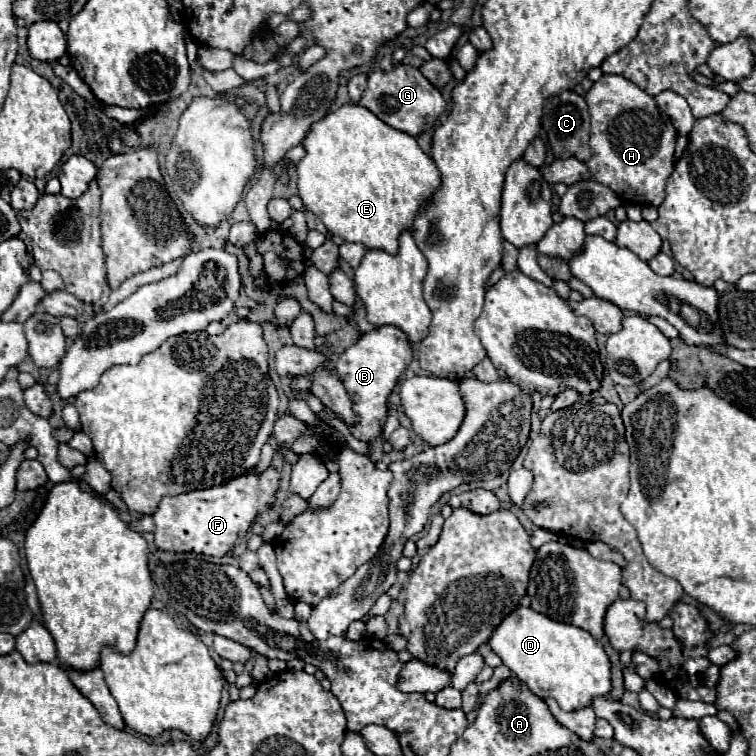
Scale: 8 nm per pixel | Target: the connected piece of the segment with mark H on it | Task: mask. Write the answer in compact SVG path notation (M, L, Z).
M604 74L586 94L588 110L592 116L592 130L590 130L590 148L592 158L586 162L594 180L612 188L622 202L626 204L652 204L660 206L666 198L666 182L674 170L674 144L676 144L676 130L674 126L664 120L660 114L654 98L640 90L634 82L622 76L608 76Z

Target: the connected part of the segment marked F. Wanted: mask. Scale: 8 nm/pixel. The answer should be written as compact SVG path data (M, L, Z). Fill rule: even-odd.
M272 466L264 472L256 468L246 470L230 482L210 486L204 490L192 490L178 496L166 496L160 500L158 510L152 514L156 524L156 546L164 552L194 552L206 556L226 556L246 540L246 534L256 516L276 504L276 492L280 488L280 472Z

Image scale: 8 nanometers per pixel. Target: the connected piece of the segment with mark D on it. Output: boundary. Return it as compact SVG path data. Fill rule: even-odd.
M514 608L494 630L488 646L502 658L512 674L522 680L536 696L556 698L560 708L570 712L590 706L594 696L604 696L612 690L610 660L598 640L586 630L556 622L532 608Z

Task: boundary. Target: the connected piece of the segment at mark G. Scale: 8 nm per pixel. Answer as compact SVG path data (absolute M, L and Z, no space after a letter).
M398 64L388 72L374 70L368 76L368 88L364 90L358 104L368 108L372 114L376 114L388 126L402 130L410 136L418 136L424 130L430 130L432 124L436 122L436 118L446 108L442 94L420 74L418 68L406 66L406 64Z

